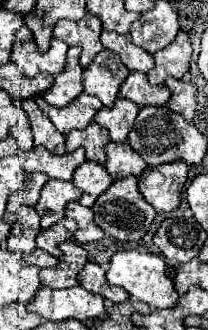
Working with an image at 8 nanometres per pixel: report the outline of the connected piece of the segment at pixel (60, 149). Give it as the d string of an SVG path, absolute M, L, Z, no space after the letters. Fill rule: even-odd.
M32 98L24 100L24 112L30 120L30 128L32 128L32 136L34 136L34 146L44 146L48 148L52 154L64 154L64 136L56 130L56 126L52 124L52 120L36 106L36 102Z

